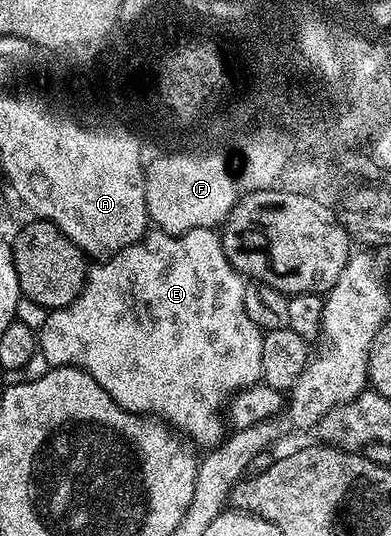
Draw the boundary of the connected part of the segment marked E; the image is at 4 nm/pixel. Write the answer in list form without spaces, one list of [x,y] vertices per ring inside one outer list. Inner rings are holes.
[[[156,228],[150,229],[145,237],[135,244],[123,248],[117,254],[108,255],[98,266],[90,265],[85,275],[83,292],[71,304],[58,310],[50,310],[46,322],[39,329],[39,353],[47,358],[50,367],[74,366],[91,376],[115,404],[128,414],[144,414],[160,418],[176,433],[184,436],[194,447],[208,452],[225,441],[227,437],[227,422],[223,417],[223,407],[232,399],[234,394],[245,390],[249,386],[261,382],[261,357],[263,331],[255,324],[251,324],[251,316],[247,316],[247,308],[243,308],[243,292],[246,279],[227,260],[223,252],[220,233],[213,228],[195,228],[186,234],[165,234]]]

